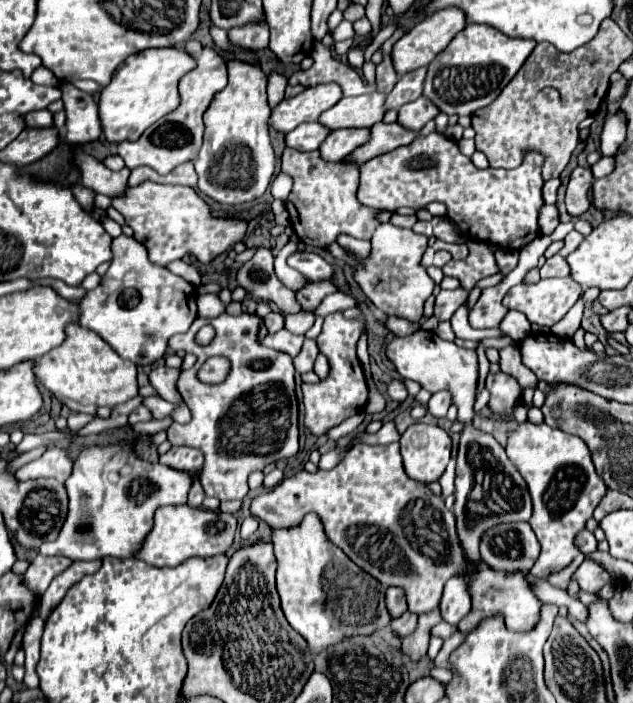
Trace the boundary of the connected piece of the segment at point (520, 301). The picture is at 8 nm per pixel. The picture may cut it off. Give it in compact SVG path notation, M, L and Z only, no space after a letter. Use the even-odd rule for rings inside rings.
M570 276L546 278L536 284L518 284L508 290L502 304L510 310L526 314L530 322L540 326L554 326L580 298L582 288Z

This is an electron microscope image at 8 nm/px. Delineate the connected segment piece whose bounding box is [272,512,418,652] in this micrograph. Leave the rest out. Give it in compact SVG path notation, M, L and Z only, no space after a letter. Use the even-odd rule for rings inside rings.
M306 514L302 518L302 524L294 526L294 528L282 528L282 530L274 530L272 528L272 546L274 546L274 554L278 560L278 572L276 572L276 588L282 600L282 610L286 620L290 622L290 626L302 634L302 638L308 642L308 646L312 650L322 650L326 646L332 646L344 638L362 634L368 636L372 632L376 632L382 626L392 626L400 636L408 636L414 632L416 628L416 614L404 612L398 620L390 620L388 612L386 612L386 604L384 604L384 588L380 582L376 582L370 574L366 574L362 568L358 568L338 546L328 542L328 536L324 534L322 522L318 520L318 516Z

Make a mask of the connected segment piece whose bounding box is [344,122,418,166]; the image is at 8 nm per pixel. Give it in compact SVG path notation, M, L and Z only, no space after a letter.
M378 122L370 128L370 140L366 140L366 144L362 144L362 148L350 152L350 156L346 156L344 162L360 166L374 156L390 152L392 148L398 148L402 144L410 144L416 136L418 136L416 132L410 132L396 122L394 124Z

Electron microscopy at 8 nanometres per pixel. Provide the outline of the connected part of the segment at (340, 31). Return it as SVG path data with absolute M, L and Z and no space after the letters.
M343 20L334 30L330 30L329 33L332 35L334 42L352 38L354 35L353 24Z

